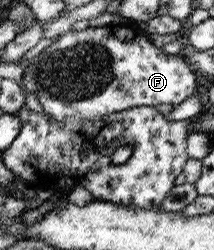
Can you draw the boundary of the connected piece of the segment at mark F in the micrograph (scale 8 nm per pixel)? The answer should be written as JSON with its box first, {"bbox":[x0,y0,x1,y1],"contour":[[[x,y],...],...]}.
{"bbox":[20,24,196,124],"contour":[[[125,24],[120,26],[105,25],[97,28],[87,27],[77,31],[69,30],[65,34],[58,36],[50,45],[28,60],[28,65],[23,69],[22,84],[20,86],[27,92],[33,92],[46,114],[53,117],[56,121],[61,121],[63,124],[80,124],[81,121],[86,121],[87,119],[98,119],[108,114],[118,113],[138,106],[155,107],[157,104],[165,104],[171,107],[177,105],[196,91],[196,80],[195,73],[188,67],[184,55],[164,54],[160,48],[156,48],[151,43],[145,33],[137,28],[132,29],[131,25]]]}

